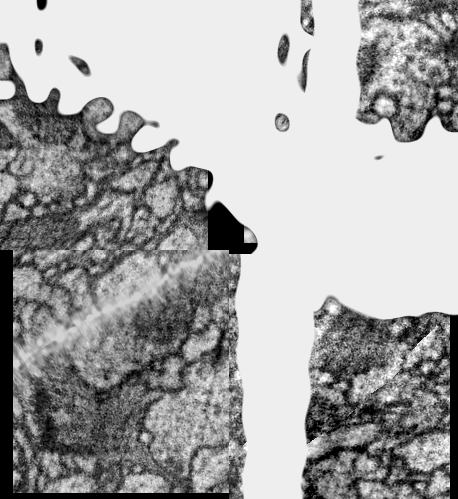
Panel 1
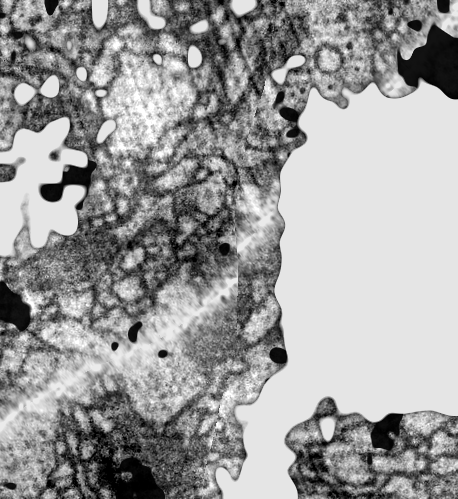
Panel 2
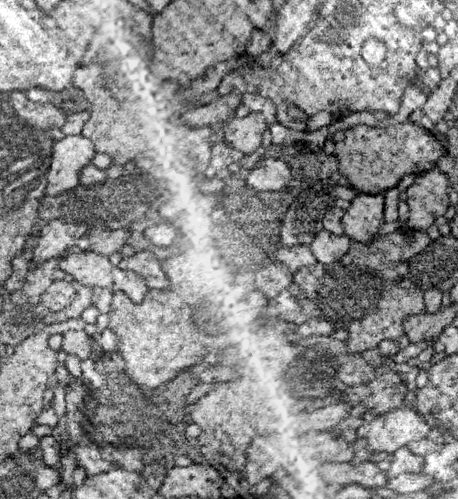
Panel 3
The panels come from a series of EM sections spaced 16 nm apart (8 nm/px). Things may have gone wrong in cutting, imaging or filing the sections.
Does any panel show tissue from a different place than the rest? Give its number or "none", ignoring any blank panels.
none

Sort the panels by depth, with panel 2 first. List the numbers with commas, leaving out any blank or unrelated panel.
2, 3, 1

